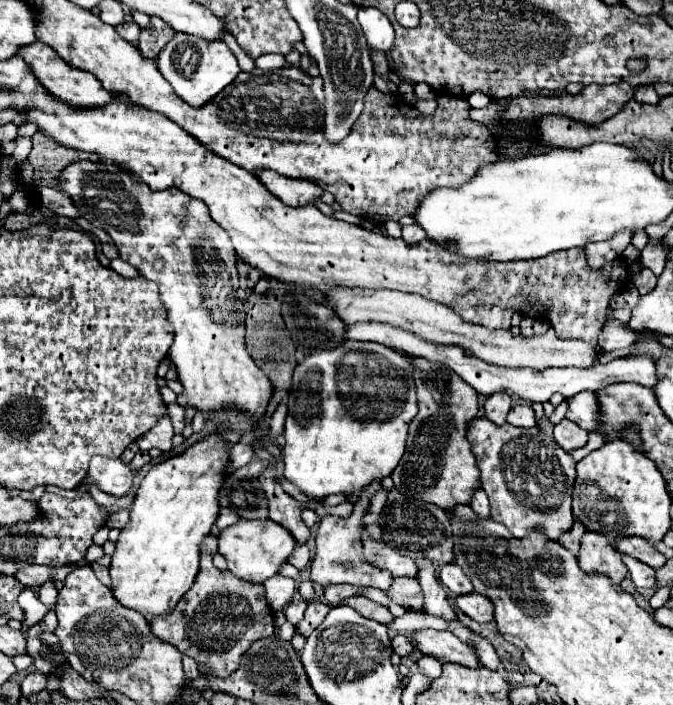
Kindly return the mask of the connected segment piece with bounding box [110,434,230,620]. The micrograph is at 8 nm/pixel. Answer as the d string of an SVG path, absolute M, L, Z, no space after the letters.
M210 434L208 438L190 446L184 454L152 466L150 472L142 478L138 494L130 506L130 520L120 530L120 538L116 540L116 552L110 560L110 588L122 606L140 612L146 620L154 616L166 616L192 588L198 574L200 544L208 536L220 510L218 490L224 482L222 470L226 466L228 452L230 444L224 442L218 434Z

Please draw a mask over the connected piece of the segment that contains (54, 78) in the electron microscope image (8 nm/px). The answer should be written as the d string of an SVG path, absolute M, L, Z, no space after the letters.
M34 42L30 46L20 48L18 54L26 60L28 68L42 82L42 86L54 98L66 102L68 106L74 106L74 108L92 108L92 106L106 106L108 102L112 102L112 94L108 90L104 90L104 86L100 86L100 80L96 80L92 74L88 74L84 70L76 70L76 68L68 66L60 56L54 56L54 50L48 44Z

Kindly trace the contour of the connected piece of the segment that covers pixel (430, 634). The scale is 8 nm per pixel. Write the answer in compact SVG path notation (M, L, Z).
M416 630L410 634L410 640L416 650L426 656L434 656L440 662L456 662L462 666L478 666L478 656L474 648L464 644L452 632L436 630Z

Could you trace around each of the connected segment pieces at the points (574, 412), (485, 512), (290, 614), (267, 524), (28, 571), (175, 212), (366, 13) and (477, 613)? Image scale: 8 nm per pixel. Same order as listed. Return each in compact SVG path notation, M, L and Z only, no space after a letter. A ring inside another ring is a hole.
M580 392L572 398L568 398L568 410L566 418L578 424L580 428L592 432L592 426L596 426L596 394L594 392Z
M478 490L476 492L476 496L472 498L472 510L474 510L474 514L478 516L478 518L490 518L490 504L488 504L488 496L484 494L484 490Z
M296 598L296 600L292 600L292 602L284 608L284 616L286 616L292 624L298 624L300 618L304 618L304 610L306 610L306 600Z
M238 520L218 534L218 552L226 558L228 570L254 584L264 584L270 576L274 576L296 546L296 540L272 520Z
M30 564L30 566L24 566L20 568L20 582L24 586L40 586L44 584L44 580L50 580L50 572L52 568L48 566L38 566L38 564Z
M74 162L62 170L58 184L64 192L68 192L80 216L86 216L92 224L104 228L120 250L120 258L132 264L144 278L154 280L160 288L160 300L168 310L168 320L176 328L174 344L168 352L172 362L176 364L178 382L184 386L182 394L178 394L178 404L184 408L184 420L192 422L198 410L216 412L226 406L232 406L244 412L250 418L260 420L266 414L268 402L272 398L272 382L268 376L254 364L252 356L244 346L244 304L236 296L238 290L238 270L236 270L236 252L232 250L232 242L228 242L228 234L220 228L208 214L208 208L188 198L188 194L180 190L150 190L142 188L126 188L126 172L114 168L114 164L106 162ZM98 204L110 204L110 210L98 210Z
M360 8L358 22L364 30L370 48L388 52L394 44L394 28L378 8Z
M468 594L464 598L456 598L454 600L456 606L466 614L470 616L472 620L476 622L490 622L494 620L494 606L492 602L486 598L486 596L480 596L480 594Z

